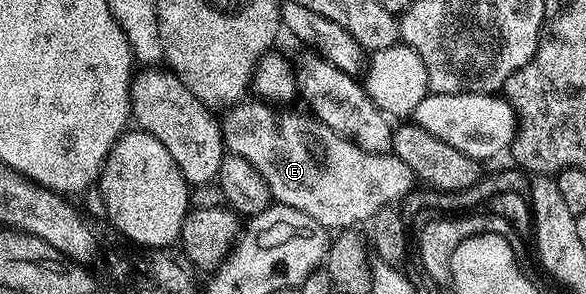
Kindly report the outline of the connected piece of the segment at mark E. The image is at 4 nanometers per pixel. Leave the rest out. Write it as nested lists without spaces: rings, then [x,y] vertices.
[[[247,103],[232,104],[224,111],[227,113],[221,116],[223,142],[230,155],[245,158],[255,167],[257,174],[265,178],[274,203],[293,206],[293,210],[309,214],[313,222],[328,230],[351,230],[358,225],[355,224],[358,220],[370,221],[372,216],[402,201],[407,193],[412,191],[417,177],[411,173],[409,166],[405,166],[405,162],[401,162],[401,158],[394,154],[361,150],[352,140],[338,136],[336,132],[329,130],[329,126],[325,126],[310,114],[296,118],[295,128],[299,131],[296,136],[286,136],[275,121],[274,110],[267,105],[270,103]]]

